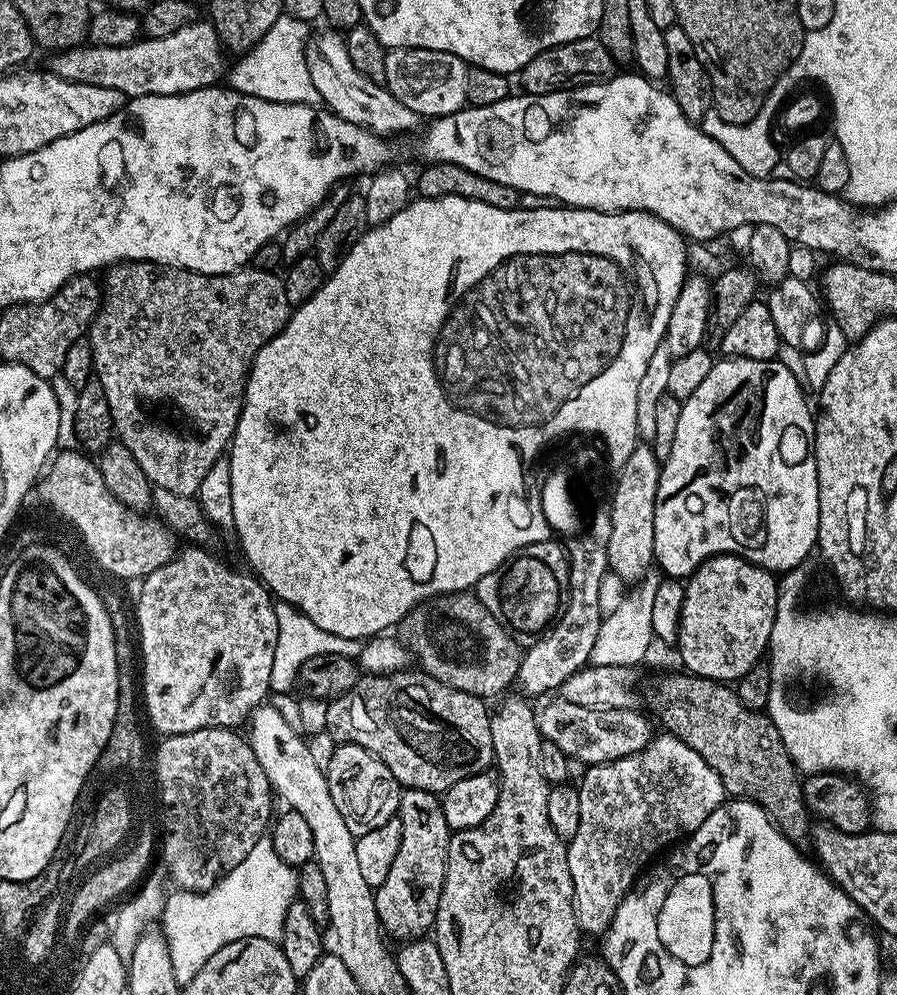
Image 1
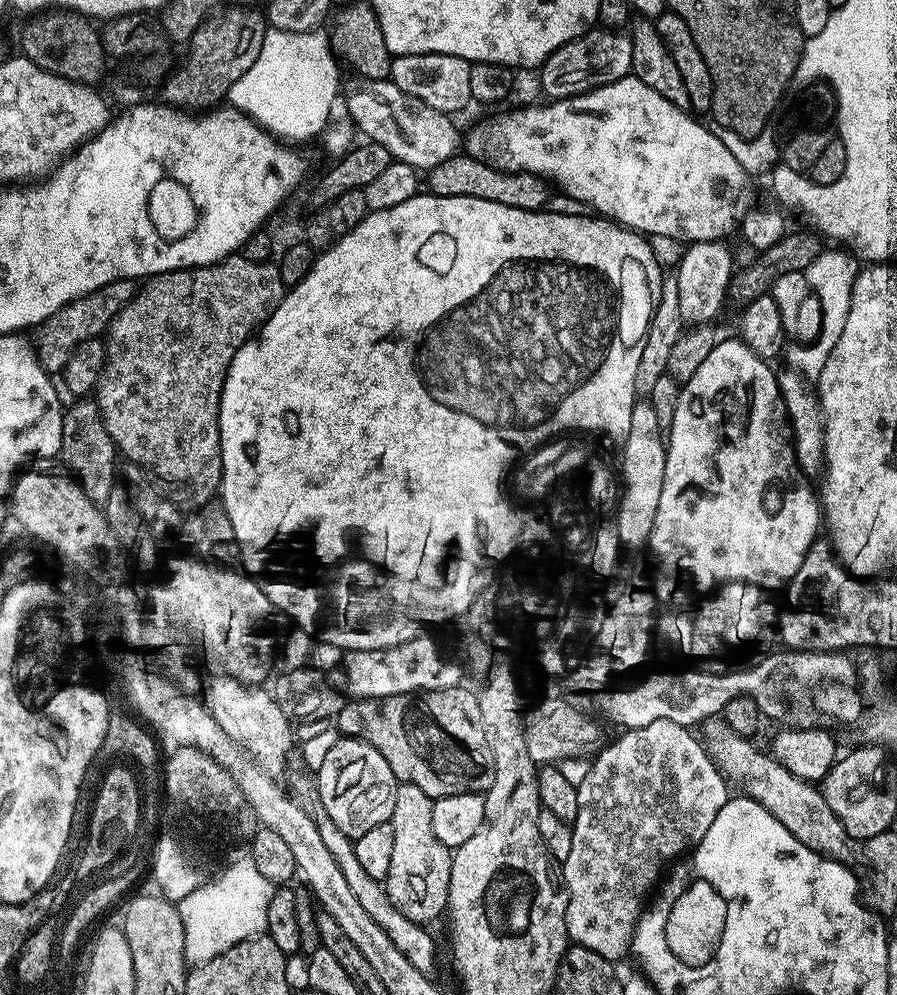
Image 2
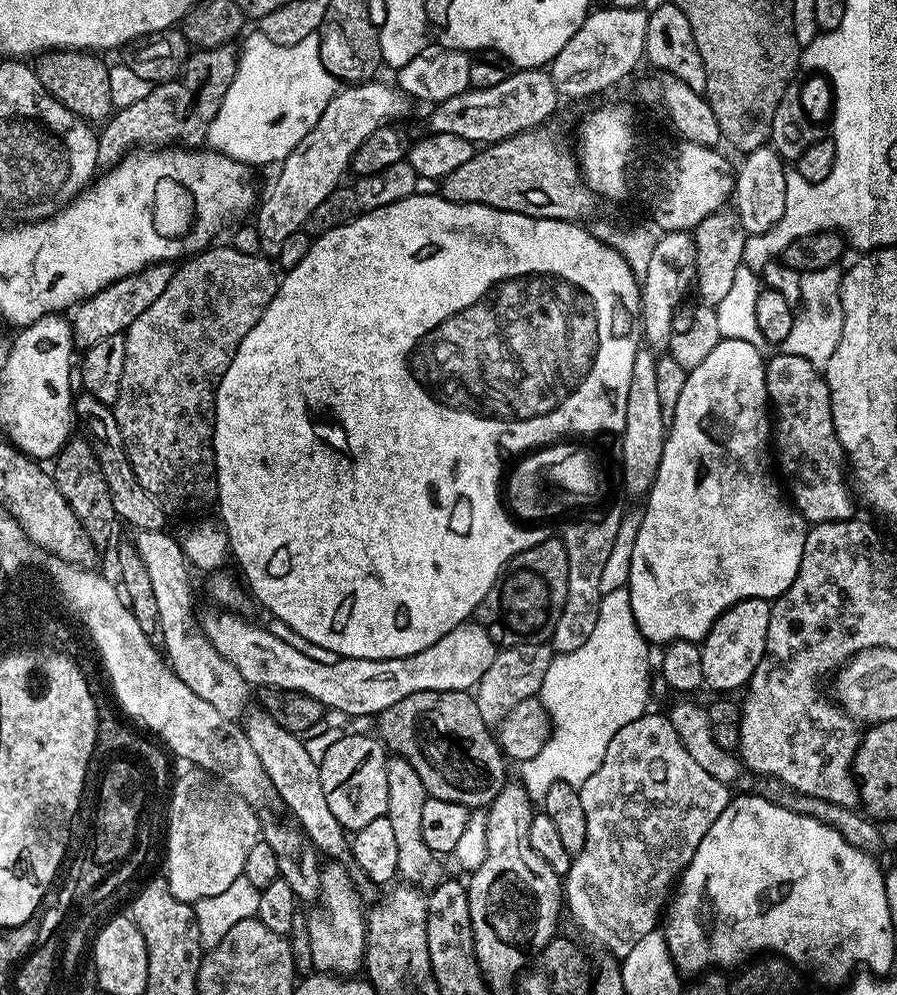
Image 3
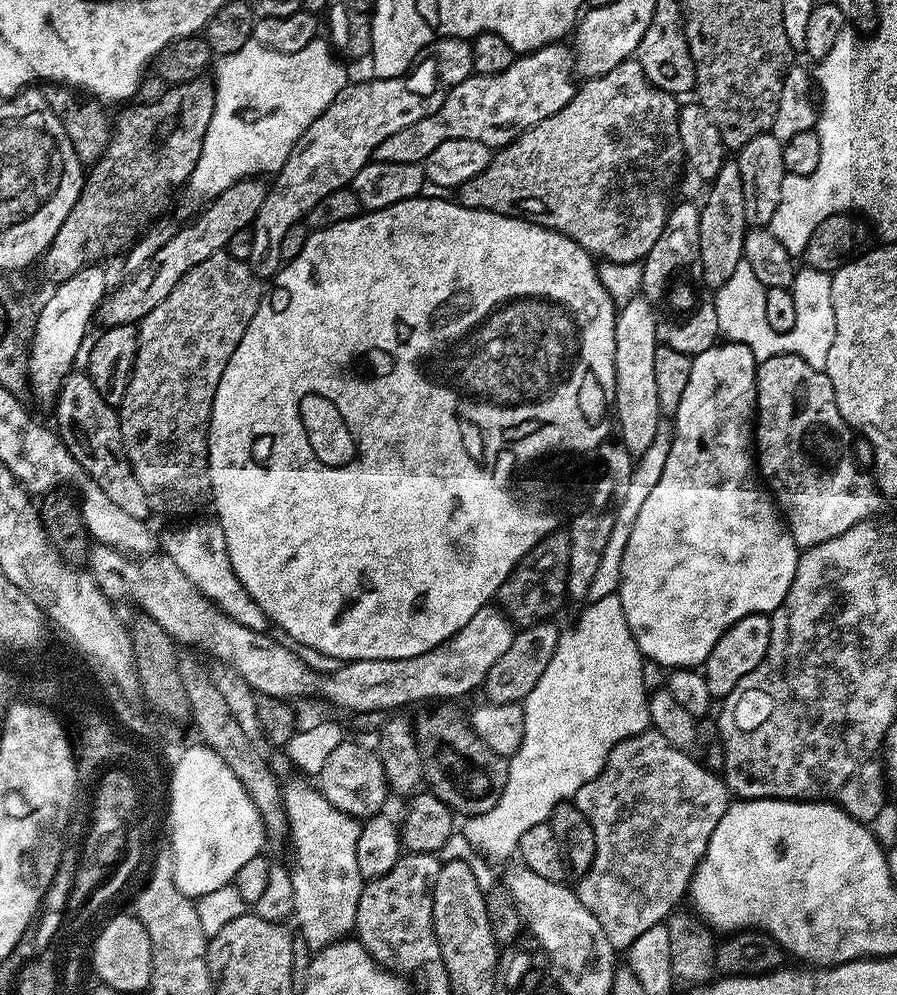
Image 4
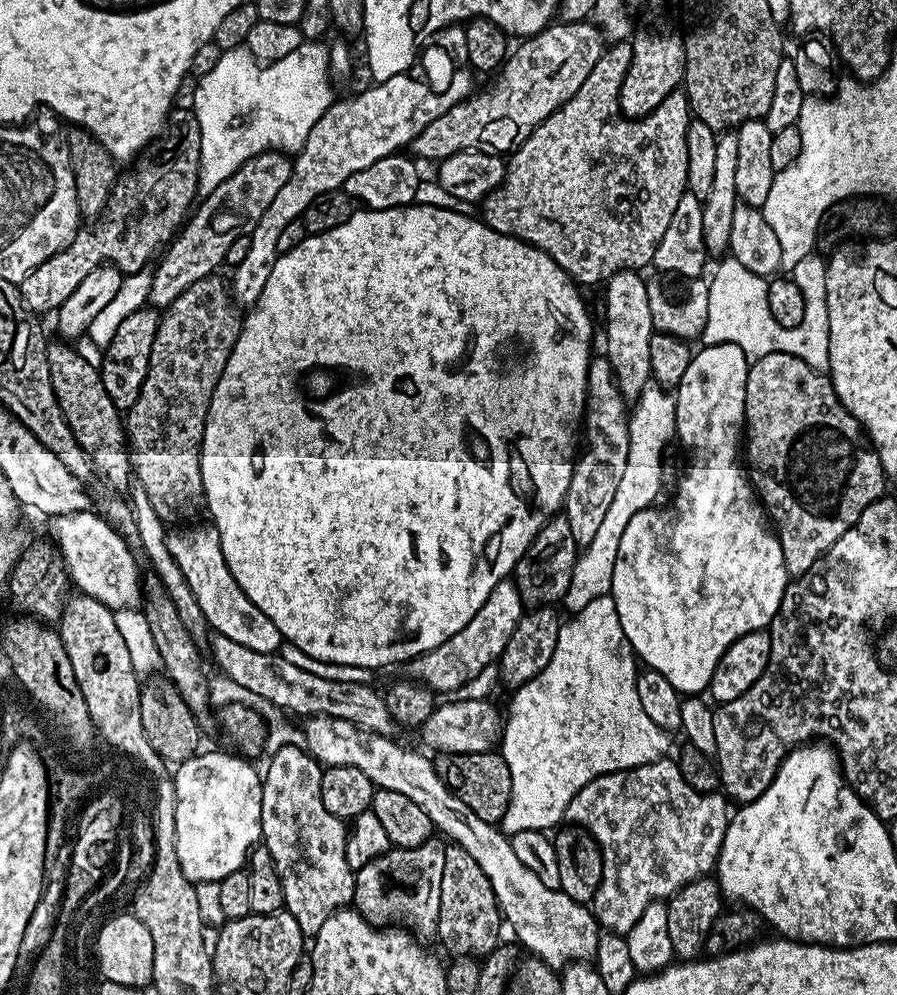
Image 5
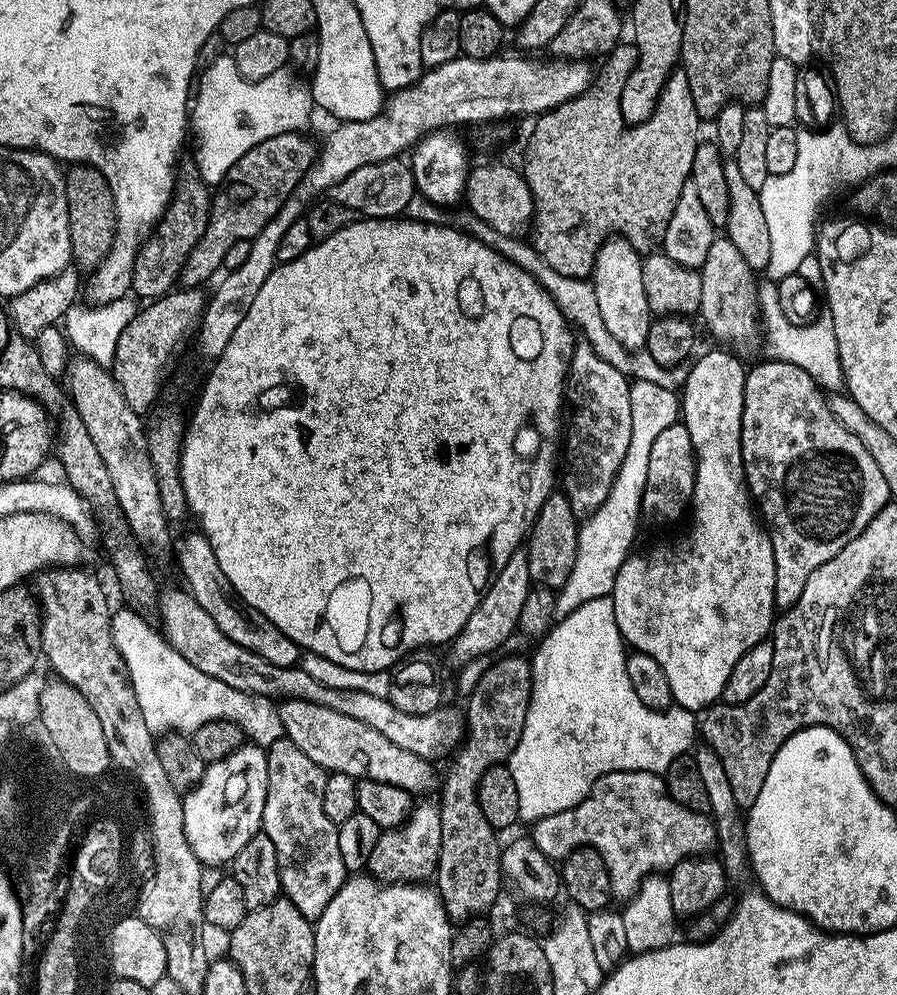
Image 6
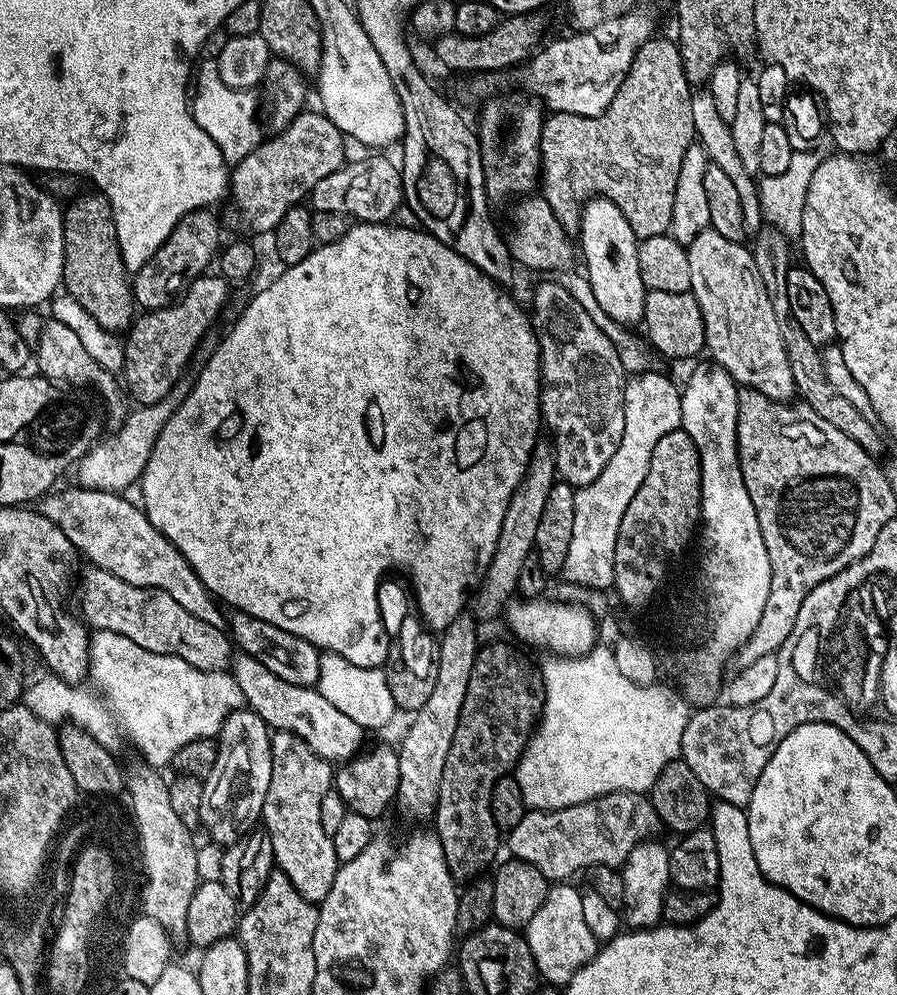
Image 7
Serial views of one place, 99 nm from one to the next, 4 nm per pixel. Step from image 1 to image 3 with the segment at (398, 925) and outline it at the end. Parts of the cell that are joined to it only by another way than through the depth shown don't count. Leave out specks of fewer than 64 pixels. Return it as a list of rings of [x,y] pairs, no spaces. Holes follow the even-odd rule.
[[[389,755],[386,766],[387,810],[386,815],[393,827],[394,838],[398,845],[398,874],[407,882],[423,891],[429,892],[444,879],[441,860],[426,846],[422,837],[422,811],[425,802],[430,798],[419,778],[418,772],[410,762],[401,756]]]

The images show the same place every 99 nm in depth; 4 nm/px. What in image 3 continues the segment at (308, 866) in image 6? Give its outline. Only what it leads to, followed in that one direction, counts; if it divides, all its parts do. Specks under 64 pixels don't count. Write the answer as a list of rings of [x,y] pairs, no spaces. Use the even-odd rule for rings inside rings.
[[[340,862],[323,865],[320,874],[319,907],[315,909],[316,913],[312,912],[308,917],[308,933],[313,969],[320,974],[352,978],[363,969],[364,939],[368,930],[362,908],[360,912],[362,897],[357,891],[355,879],[351,875],[348,877],[344,868],[345,865]],[[321,906],[324,908],[320,908]]]

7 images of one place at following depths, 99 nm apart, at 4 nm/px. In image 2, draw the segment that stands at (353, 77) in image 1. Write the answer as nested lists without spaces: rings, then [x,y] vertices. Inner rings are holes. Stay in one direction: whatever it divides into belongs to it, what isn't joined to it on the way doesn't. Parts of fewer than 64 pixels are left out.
[[[352,78],[349,84],[347,81],[342,104],[348,107],[347,119],[358,129],[359,135],[360,132],[364,135],[361,137],[378,146],[386,146],[393,160],[400,160],[417,170],[427,170],[438,166],[438,162],[446,162],[446,158],[457,155],[459,144],[461,147],[462,132],[456,129],[452,121],[455,119],[449,113],[434,110],[434,106],[426,106],[426,102],[406,95],[390,78]]]

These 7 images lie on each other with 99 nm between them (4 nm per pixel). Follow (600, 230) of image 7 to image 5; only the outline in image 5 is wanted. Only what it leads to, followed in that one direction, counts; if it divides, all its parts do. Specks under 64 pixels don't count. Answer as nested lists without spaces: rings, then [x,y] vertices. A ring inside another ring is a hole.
[[[639,271],[616,272],[606,282],[604,292],[604,340],[608,343],[606,358],[616,375],[616,385],[620,388],[625,401],[634,402],[642,394],[642,390],[649,387],[652,380],[650,370],[650,338],[654,331],[650,318],[650,302],[648,301],[648,286],[645,277]]]

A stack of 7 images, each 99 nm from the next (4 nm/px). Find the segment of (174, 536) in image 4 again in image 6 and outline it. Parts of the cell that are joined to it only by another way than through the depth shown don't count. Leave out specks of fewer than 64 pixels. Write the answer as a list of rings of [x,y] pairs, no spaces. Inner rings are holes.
[[[193,530],[192,533],[184,535],[176,544],[176,554],[192,597],[217,623],[218,630],[221,630],[222,634],[225,634],[231,641],[238,642],[238,646],[243,646],[251,652],[259,654],[260,657],[276,666],[295,667],[297,665],[302,654],[301,649],[292,639],[286,638],[278,630],[278,626],[265,618],[260,611],[255,611],[244,604],[236,595],[229,580],[222,573],[213,547],[210,546],[209,540],[203,533]]]

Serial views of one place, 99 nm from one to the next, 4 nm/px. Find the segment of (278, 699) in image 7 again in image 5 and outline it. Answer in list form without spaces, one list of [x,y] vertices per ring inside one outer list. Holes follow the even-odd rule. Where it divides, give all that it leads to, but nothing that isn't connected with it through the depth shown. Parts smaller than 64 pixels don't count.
[[[309,716],[303,721],[304,742],[307,751],[311,752],[321,765],[324,766],[354,766],[370,778],[370,782],[376,788],[394,790],[398,794],[406,794],[410,802],[415,802],[417,806],[422,806],[426,814],[430,814],[430,822],[433,829],[441,837],[449,836],[449,841],[455,842],[478,866],[482,866],[482,874],[490,878],[490,886],[496,895],[496,901],[500,907],[501,917],[512,927],[512,932],[528,947],[527,951],[533,956],[537,956],[542,962],[546,962],[552,968],[560,970],[573,962],[588,962],[595,957],[598,950],[598,938],[601,934],[601,927],[596,922],[596,917],[592,914],[591,907],[578,903],[570,898],[559,888],[551,888],[544,885],[526,866],[522,866],[522,861],[518,859],[518,854],[514,854],[512,841],[497,825],[486,822],[462,802],[452,791],[444,785],[443,778],[436,773],[435,763],[431,759],[427,760],[420,752],[404,752],[400,744],[395,744],[392,736],[383,736],[367,732],[354,722],[336,720],[332,716]]]

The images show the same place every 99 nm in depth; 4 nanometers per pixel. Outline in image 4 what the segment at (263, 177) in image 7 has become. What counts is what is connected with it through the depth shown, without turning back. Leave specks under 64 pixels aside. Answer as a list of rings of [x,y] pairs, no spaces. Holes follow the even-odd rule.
[[[260,178],[239,180],[211,201],[193,224],[176,231],[174,238],[166,242],[166,246],[162,246],[162,250],[158,250],[158,254],[154,254],[148,264],[135,271],[117,292],[115,289],[104,297],[98,309],[99,323],[101,320],[104,328],[113,328],[119,324],[139,325],[140,320],[146,318],[146,314],[150,314],[150,310],[154,310],[154,306],[158,306],[158,302],[162,302],[162,298],[166,298],[170,290],[174,290],[174,286],[178,286],[178,282],[190,269],[198,266],[198,262],[206,262],[206,258],[210,258],[215,252],[225,251],[230,238],[234,238],[238,230],[251,225],[258,210],[262,210],[262,202],[266,202],[269,185],[263,184],[264,182]]]

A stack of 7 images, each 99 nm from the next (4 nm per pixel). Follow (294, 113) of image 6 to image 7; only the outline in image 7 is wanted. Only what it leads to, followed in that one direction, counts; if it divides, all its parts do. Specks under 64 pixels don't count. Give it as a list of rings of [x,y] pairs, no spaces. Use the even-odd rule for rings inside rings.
[[[204,60],[194,76],[194,84],[198,88],[196,97],[190,100],[192,117],[214,138],[214,146],[222,150],[222,158],[229,166],[234,166],[246,154],[250,154],[262,139],[262,120],[258,115],[258,96],[255,91],[247,88],[231,88],[222,82],[218,75],[215,60]]]

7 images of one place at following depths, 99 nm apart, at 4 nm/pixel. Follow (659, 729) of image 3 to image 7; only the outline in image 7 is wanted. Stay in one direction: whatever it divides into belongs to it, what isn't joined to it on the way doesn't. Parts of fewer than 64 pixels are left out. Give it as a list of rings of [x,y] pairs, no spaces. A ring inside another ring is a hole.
[[[612,792],[553,812],[525,811],[522,822],[507,833],[506,848],[515,859],[534,866],[550,882],[564,882],[575,872],[583,873],[595,864],[623,869],[630,850],[649,839],[655,828],[658,828],[656,811],[647,795]]]

